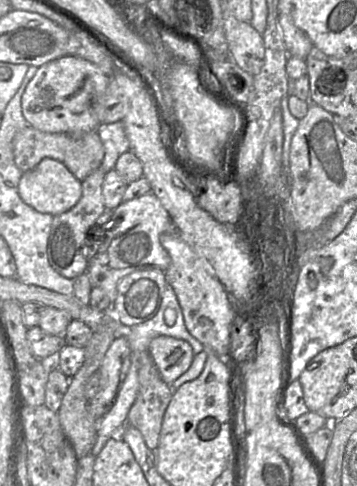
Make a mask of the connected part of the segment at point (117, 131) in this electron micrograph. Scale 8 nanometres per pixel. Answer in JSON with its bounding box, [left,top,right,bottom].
[96,120,130,173]

